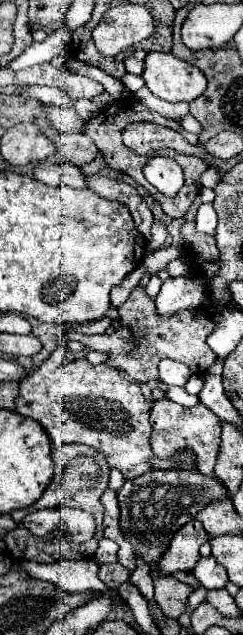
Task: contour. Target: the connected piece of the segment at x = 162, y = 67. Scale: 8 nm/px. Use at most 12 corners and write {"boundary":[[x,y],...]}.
{"boundary":[[148,53],[142,77],[156,97],[190,103],[206,77],[172,53]]}

